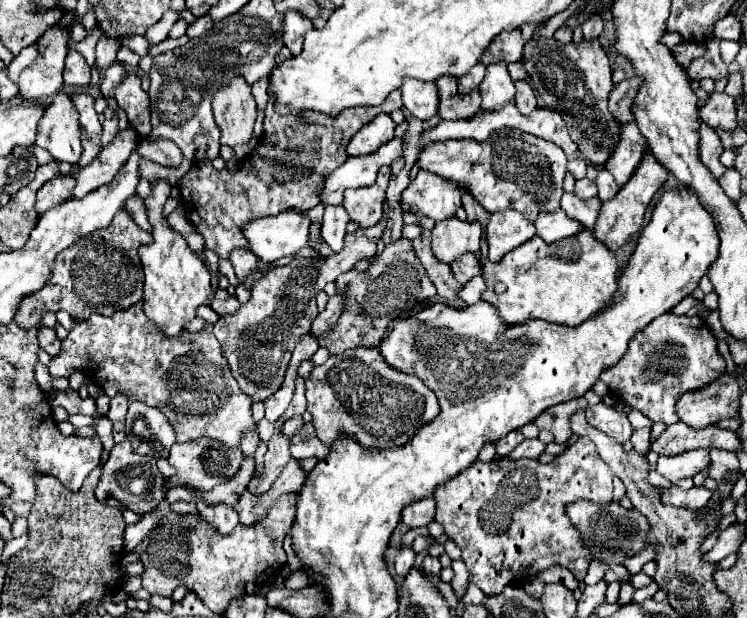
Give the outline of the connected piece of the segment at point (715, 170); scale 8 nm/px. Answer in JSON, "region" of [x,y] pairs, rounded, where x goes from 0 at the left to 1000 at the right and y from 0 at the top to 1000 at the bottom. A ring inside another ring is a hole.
{"region":[[[937,194],[937,236],[934,236],[934,249],[937,249],[937,262],[959,285],[959,288],[964,288],[969,278],[972,278],[972,272],[964,265],[964,259],[961,259],[961,252],[964,252],[964,246],[969,243],[967,239],[967,233],[964,233],[964,223],[959,220],[959,214],[953,210],[953,207],[948,207],[940,194]]]}

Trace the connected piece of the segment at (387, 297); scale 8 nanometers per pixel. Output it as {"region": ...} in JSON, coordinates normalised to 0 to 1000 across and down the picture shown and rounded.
{"region":[[[541,385],[527,395],[517,395],[514,408],[498,417],[493,437],[455,443],[450,450],[450,472],[461,479],[461,502],[450,528],[428,544],[428,560],[434,560],[442,573],[458,573],[482,560],[506,560],[527,515],[541,511],[541,505],[549,505],[562,489],[573,489],[584,479],[584,466],[573,453],[562,421],[557,421],[549,388]]]}

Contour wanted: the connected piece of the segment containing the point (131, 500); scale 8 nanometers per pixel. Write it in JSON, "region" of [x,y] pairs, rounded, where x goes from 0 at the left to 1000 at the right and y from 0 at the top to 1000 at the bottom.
{"region":[[[171,712],[163,718],[155,718],[147,731],[145,748],[137,757],[137,770],[134,770],[134,780],[129,790],[129,806],[134,812],[139,812],[142,803],[153,803],[161,816],[166,816],[169,822],[174,822],[177,828],[182,828],[187,835],[209,828],[212,816],[222,806],[220,777],[214,773],[209,744],[177,731],[177,722],[171,718]]]}

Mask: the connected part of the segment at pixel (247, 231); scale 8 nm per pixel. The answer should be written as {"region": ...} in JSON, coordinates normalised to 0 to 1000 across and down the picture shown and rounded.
{"region":[[[386,340],[372,350],[335,356],[324,366],[324,379],[332,392],[332,408],[359,427],[407,401],[412,395],[412,369],[415,356],[407,346]]]}

